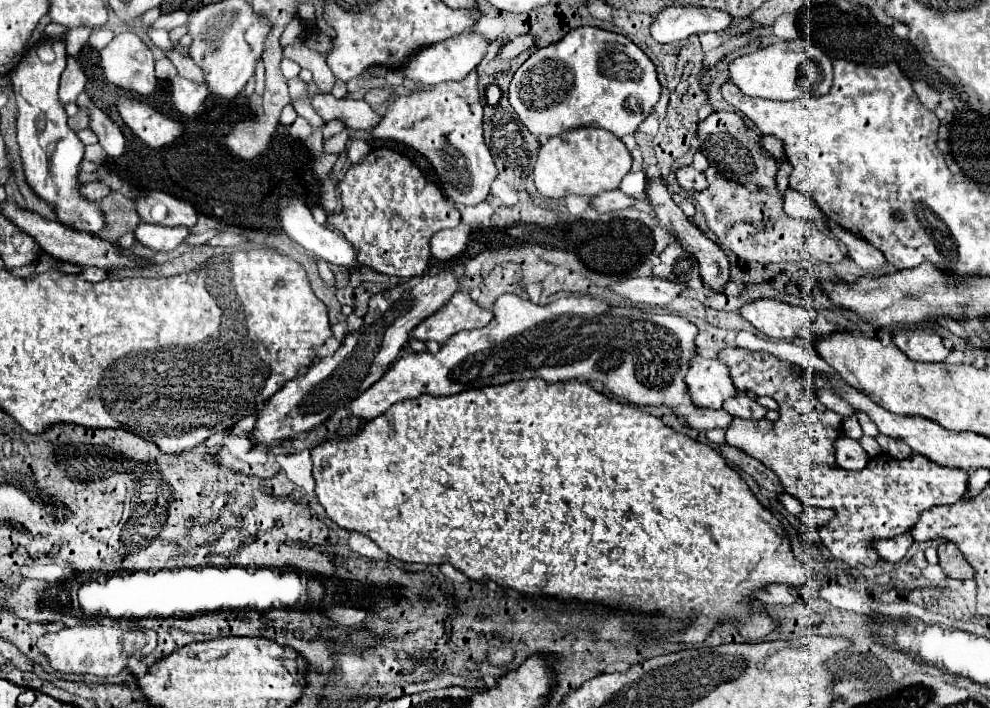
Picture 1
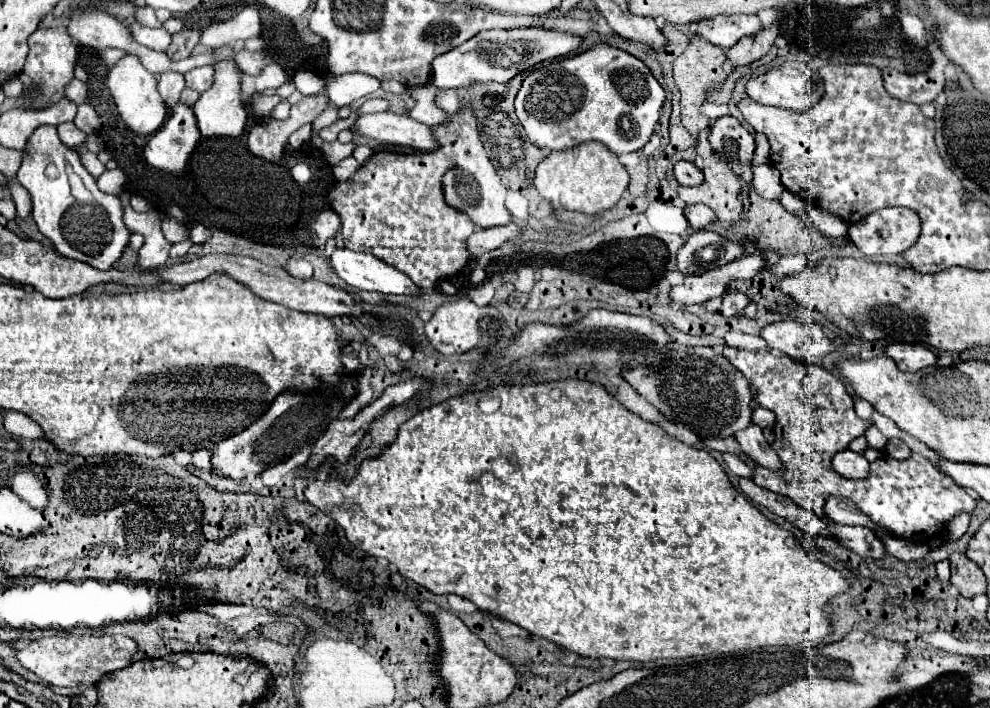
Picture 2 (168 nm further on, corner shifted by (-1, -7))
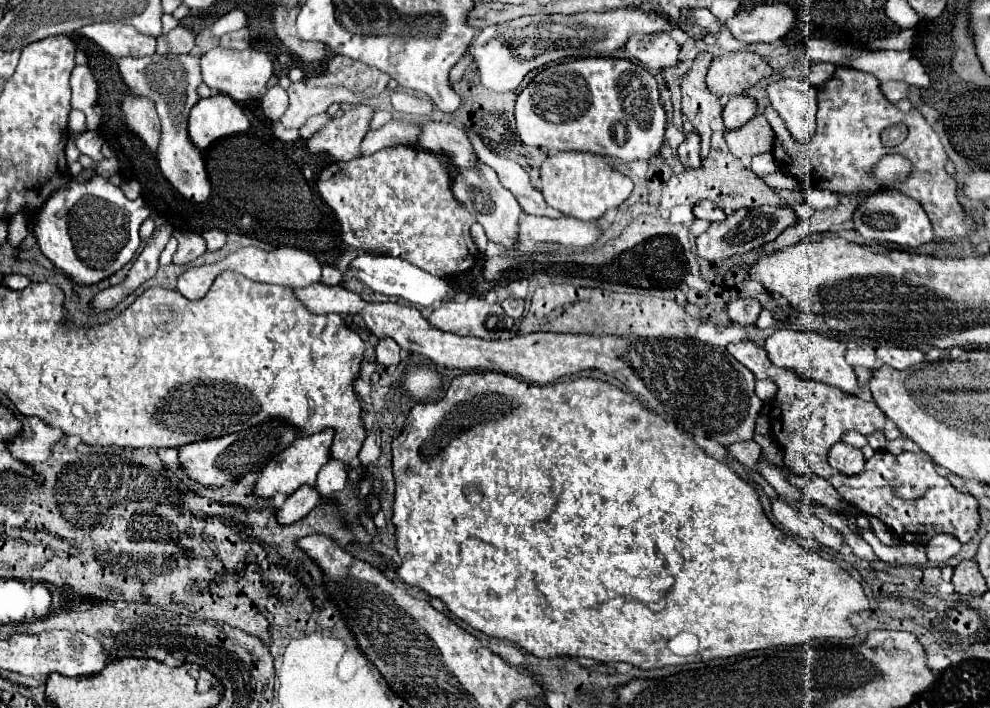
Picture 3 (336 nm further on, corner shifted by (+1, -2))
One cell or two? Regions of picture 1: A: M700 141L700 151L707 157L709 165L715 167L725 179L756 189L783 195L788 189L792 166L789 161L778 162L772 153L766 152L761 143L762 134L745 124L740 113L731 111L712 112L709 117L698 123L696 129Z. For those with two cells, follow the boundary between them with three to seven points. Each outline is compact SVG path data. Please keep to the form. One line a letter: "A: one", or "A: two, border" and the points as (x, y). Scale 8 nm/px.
A: two, border (778, 162), (775, 178), (775, 189), (777, 192)

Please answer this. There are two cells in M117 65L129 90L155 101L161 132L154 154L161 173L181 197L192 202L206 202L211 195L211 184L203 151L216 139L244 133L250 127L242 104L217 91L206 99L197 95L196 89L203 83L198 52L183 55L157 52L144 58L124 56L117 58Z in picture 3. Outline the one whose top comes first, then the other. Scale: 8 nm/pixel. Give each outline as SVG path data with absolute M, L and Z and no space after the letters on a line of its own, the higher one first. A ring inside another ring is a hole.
M157 52L144 58L124 56L117 58L117 65L129 90L155 101L161 132L154 154L161 173L181 197L192 202L206 202L211 195L211 184L203 151L192 143L188 134L190 110L200 99L196 89L203 83L199 53L176 55Z
M217 91L211 97L200 98L189 114L188 134L192 143L205 151L220 137L244 133L250 127L250 121L241 105Z

